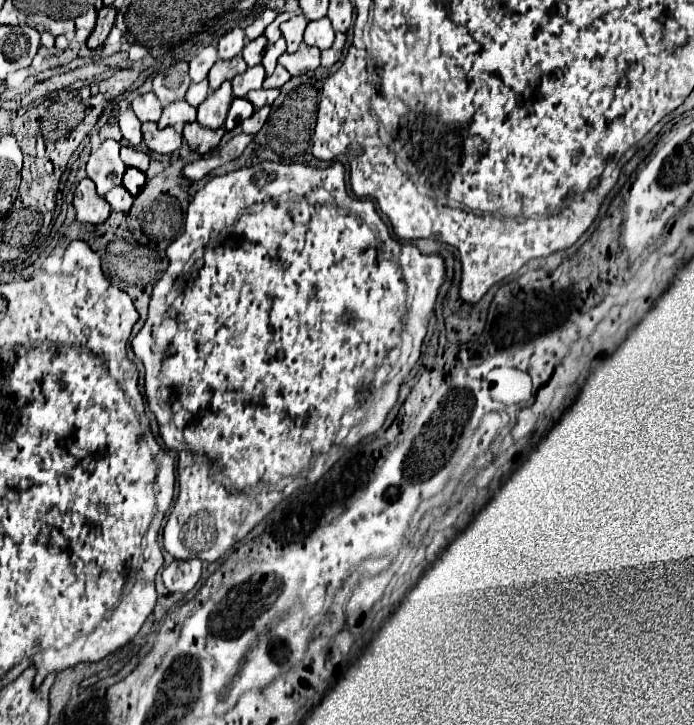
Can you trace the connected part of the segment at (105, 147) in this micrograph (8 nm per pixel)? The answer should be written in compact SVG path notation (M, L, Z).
M107 139L99 145L99 149L91 151L87 161L87 177L97 185L99 195L107 195L113 187L123 183L125 163L119 157L119 143L115 139Z

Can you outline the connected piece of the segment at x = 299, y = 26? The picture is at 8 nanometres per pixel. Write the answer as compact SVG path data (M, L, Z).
M295 13L287 23L281 25L281 31L283 31L283 37L287 39L287 51L289 53L295 53L299 49L299 45L303 43L303 31L307 27L307 19L303 13Z

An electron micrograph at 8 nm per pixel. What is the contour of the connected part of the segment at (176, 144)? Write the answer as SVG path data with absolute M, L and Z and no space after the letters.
M143 123L143 141L155 153L173 153L181 147L183 137L173 127L159 129L157 123Z

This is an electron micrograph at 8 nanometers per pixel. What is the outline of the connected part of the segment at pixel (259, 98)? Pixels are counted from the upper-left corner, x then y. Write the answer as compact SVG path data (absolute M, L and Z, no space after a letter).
M257 89L257 91L249 91L247 99L253 103L255 109L271 105L279 95L279 89Z

